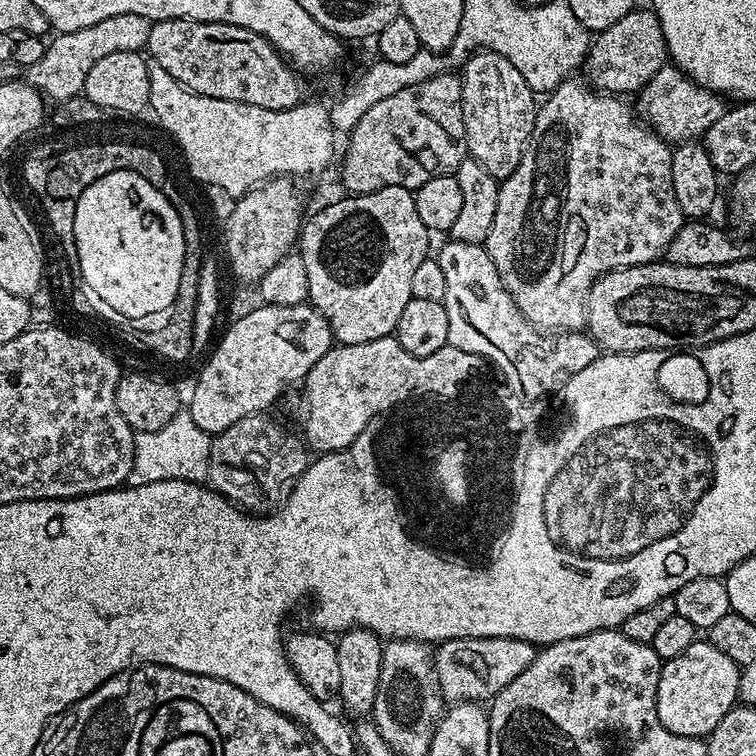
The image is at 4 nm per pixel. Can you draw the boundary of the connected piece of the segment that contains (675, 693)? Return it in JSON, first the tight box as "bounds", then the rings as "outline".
{"bounds":[656,638,741,738],"outline":[[[697,638],[689,648],[682,650],[682,654],[678,654],[678,658],[670,658],[660,665],[656,699],[658,722],[662,722],[666,730],[670,730],[670,734],[707,738],[714,730],[714,726],[718,726],[718,722],[726,718],[728,711],[737,707],[740,694],[740,669],[741,665],[726,658],[726,654],[718,650],[718,646],[708,643],[707,639]]]}

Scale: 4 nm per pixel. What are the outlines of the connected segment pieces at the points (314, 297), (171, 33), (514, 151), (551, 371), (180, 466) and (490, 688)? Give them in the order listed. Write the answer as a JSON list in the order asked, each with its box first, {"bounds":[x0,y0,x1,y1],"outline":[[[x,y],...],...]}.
[{"bounds":[298,186,430,344],"outline":[[[386,186],[382,190],[374,190],[370,194],[348,194],[344,200],[326,206],[320,213],[308,216],[303,221],[298,237],[298,255],[306,262],[306,274],[310,281],[308,300],[313,308],[317,308],[326,318],[332,331],[332,338],[336,344],[357,344],[358,342],[374,342],[374,338],[391,336],[398,326],[398,318],[402,318],[402,310],[406,310],[406,302],[412,300],[410,282],[414,279],[414,270],[429,255],[428,239],[430,233],[426,226],[422,226],[422,218],[418,218],[418,210],[414,210],[414,195],[409,189],[402,186]]]},{"bounds":[147,20,305,110],"outline":[[[157,20],[148,35],[147,55],[182,87],[198,95],[249,103],[267,110],[293,108],[305,99],[297,69],[254,30],[197,20]]]},{"bounds":[459,50,538,182],"outline":[[[477,50],[462,65],[459,73],[460,85],[462,86],[462,118],[466,126],[466,142],[468,143],[468,156],[471,159],[482,162],[486,170],[496,180],[503,182],[507,176],[514,174],[518,162],[528,145],[528,139],[532,137],[534,122],[536,121],[536,109],[538,107],[537,93],[526,86],[526,78],[502,58],[502,54]]]},{"bounds":[438,239,602,402],"outline":[[[449,239],[438,253],[438,259],[442,266],[442,274],[446,277],[446,314],[450,314],[450,334],[448,342],[458,346],[458,350],[466,350],[470,354],[478,354],[489,365],[492,364],[504,375],[504,380],[509,384],[515,395],[524,397],[533,402],[543,401],[543,396],[551,392],[559,393],[568,379],[578,370],[586,370],[590,362],[594,362],[601,354],[602,349],[587,331],[577,330],[567,334],[545,334],[541,329],[524,317],[518,310],[514,298],[506,290],[502,278],[498,276],[498,270],[485,250],[483,244],[471,244],[470,242],[458,242]]]},{"bounds":[127,410,212,488],"outline":[[[182,410],[174,418],[170,418],[170,422],[162,426],[162,430],[136,432],[134,466],[130,470],[127,483],[137,488],[163,480],[207,481],[212,439],[209,433],[198,430],[198,425],[187,410]]]},{"bounds":[434,638,537,702],"outline":[[[458,638],[435,645],[434,659],[440,692],[448,702],[488,702],[498,695],[530,662],[534,662],[537,645],[522,638]]]}]

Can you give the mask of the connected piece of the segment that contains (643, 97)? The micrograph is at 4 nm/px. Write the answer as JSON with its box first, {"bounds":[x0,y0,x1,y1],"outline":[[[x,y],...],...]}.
{"bounds":[638,62,726,146],"outline":[[[669,62],[646,82],[646,86],[638,93],[638,115],[653,132],[659,134],[669,146],[696,142],[703,137],[710,126],[722,117],[726,109],[725,97],[718,92],[712,92],[709,88],[698,86],[690,77]]]}

